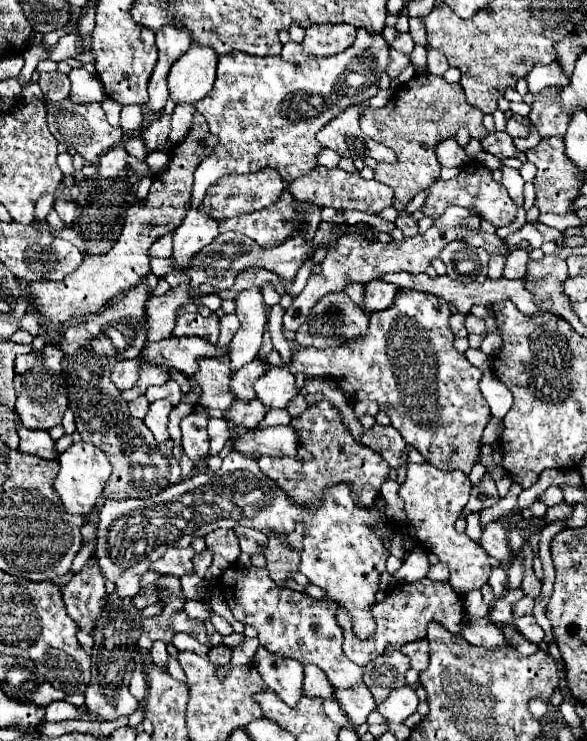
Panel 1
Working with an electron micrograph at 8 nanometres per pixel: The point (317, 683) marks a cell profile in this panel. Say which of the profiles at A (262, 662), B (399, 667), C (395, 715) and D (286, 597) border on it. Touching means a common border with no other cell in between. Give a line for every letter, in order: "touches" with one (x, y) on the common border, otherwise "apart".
A: touches (302, 679)
B: apart
C: apart
D: touches (321, 671)

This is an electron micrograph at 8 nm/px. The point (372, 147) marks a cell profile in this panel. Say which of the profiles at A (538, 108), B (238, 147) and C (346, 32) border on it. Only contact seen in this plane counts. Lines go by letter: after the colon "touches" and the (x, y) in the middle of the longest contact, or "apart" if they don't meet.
A: apart
B: touches (330, 121)
C: apart

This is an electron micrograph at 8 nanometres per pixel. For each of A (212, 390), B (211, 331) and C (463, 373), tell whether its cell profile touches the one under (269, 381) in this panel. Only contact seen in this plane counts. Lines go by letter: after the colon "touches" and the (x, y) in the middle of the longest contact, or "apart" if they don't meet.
A: apart
B: apart
C: touches (291, 370)

